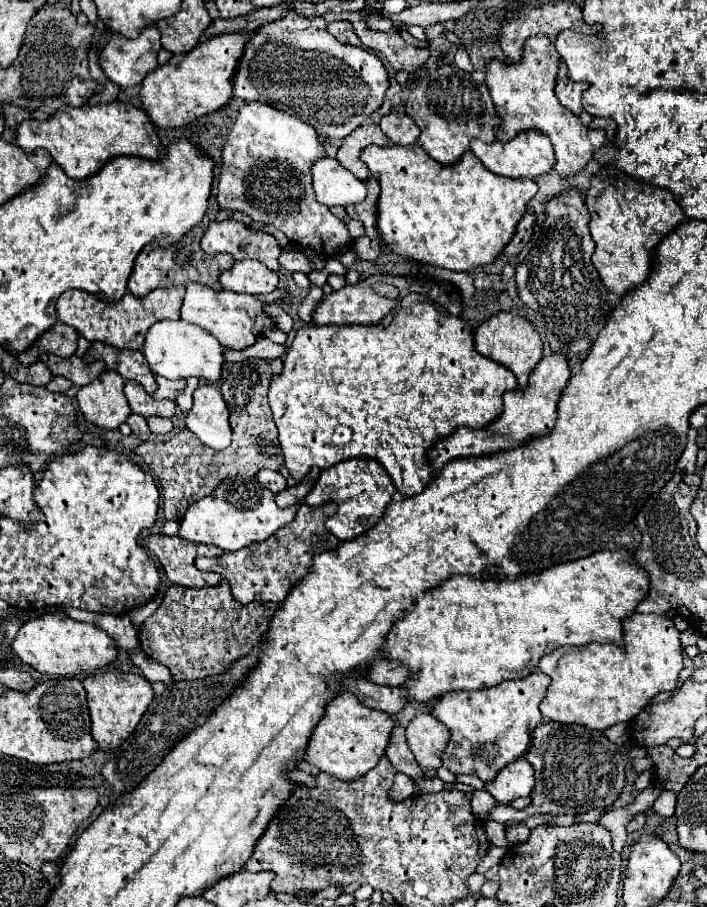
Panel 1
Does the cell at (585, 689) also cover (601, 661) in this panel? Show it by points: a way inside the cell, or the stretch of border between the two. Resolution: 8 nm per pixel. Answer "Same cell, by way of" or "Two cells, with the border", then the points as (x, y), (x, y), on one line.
Same cell, by way of (589, 682), (584, 669)

